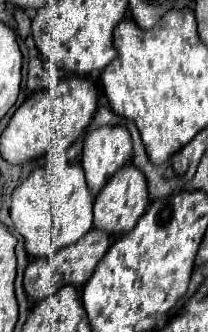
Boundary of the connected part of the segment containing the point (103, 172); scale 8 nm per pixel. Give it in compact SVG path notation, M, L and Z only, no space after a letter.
M121 125L99 127L85 137L81 163L93 195L99 193L99 189L111 179L117 169L129 163L131 153L131 135Z

